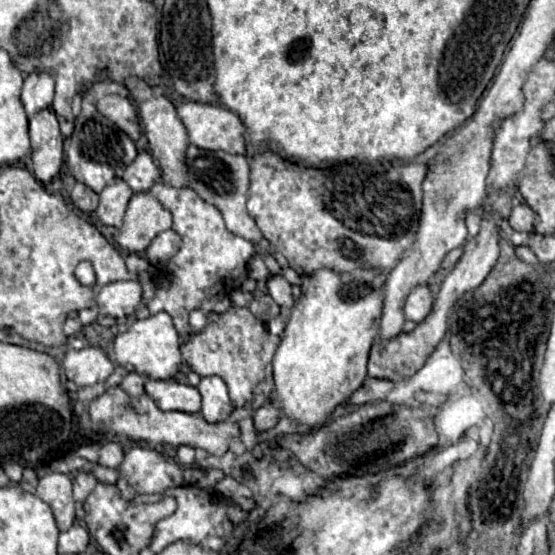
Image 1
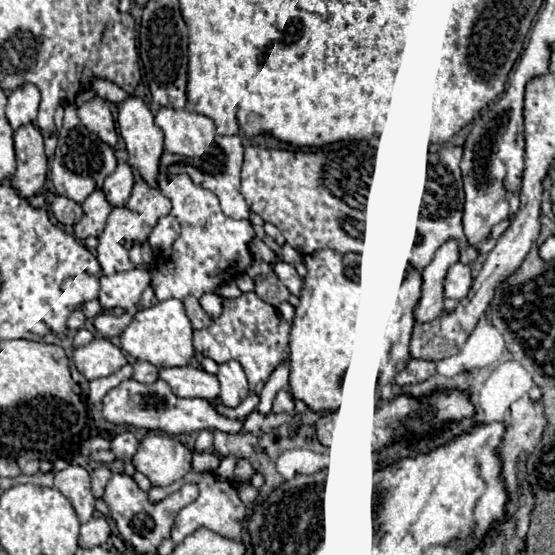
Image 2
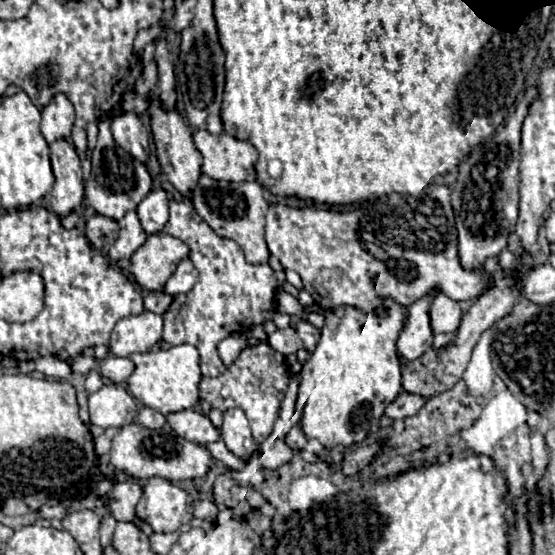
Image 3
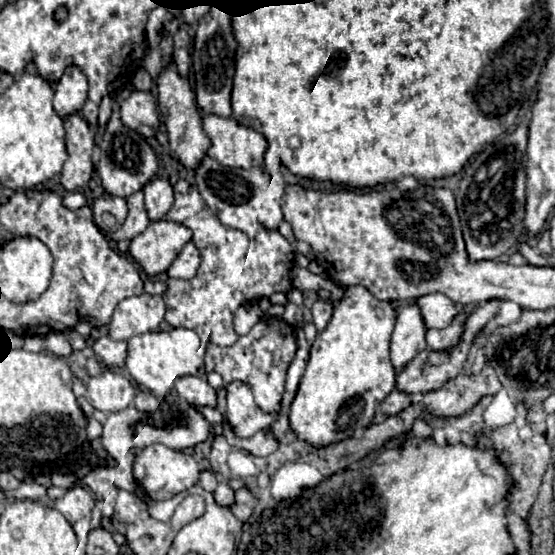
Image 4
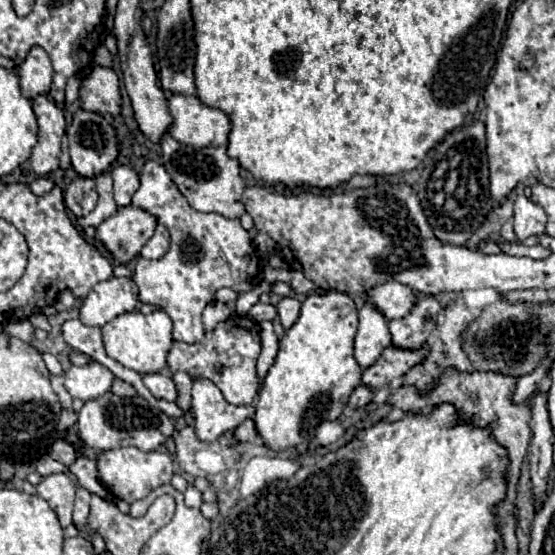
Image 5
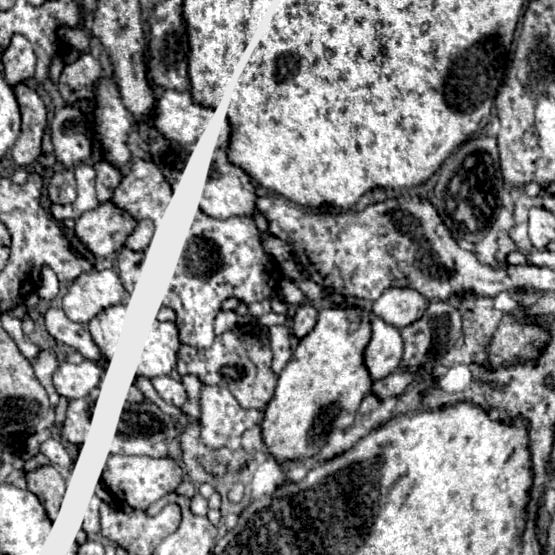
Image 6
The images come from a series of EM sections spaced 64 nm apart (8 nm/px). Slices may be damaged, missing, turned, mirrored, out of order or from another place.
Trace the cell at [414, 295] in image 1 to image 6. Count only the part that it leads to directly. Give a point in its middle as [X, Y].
[399, 307]

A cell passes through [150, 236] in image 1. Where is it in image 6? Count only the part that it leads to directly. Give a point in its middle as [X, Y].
[104, 231]

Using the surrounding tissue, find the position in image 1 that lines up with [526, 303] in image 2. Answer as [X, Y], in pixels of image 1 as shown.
[485, 329]

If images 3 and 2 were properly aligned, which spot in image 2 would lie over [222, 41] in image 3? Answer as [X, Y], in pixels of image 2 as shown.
[180, 17]

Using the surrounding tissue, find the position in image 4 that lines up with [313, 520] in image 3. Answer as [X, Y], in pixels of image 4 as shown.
[302, 511]

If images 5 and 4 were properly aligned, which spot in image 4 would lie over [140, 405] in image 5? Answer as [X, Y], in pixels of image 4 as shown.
[170, 405]

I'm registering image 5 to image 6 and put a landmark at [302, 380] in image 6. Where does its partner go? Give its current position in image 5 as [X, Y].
[290, 374]

